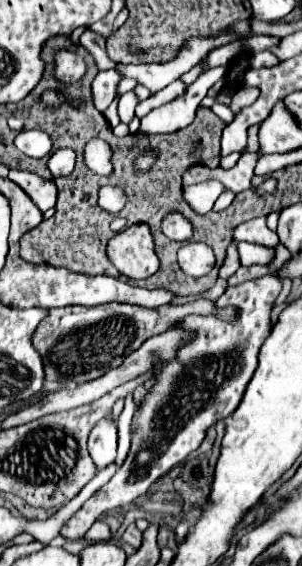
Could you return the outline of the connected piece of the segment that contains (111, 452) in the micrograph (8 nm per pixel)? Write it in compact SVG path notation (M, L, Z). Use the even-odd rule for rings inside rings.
M111 415L103 417L89 433L89 455L99 469L115 461L117 455L117 425Z

